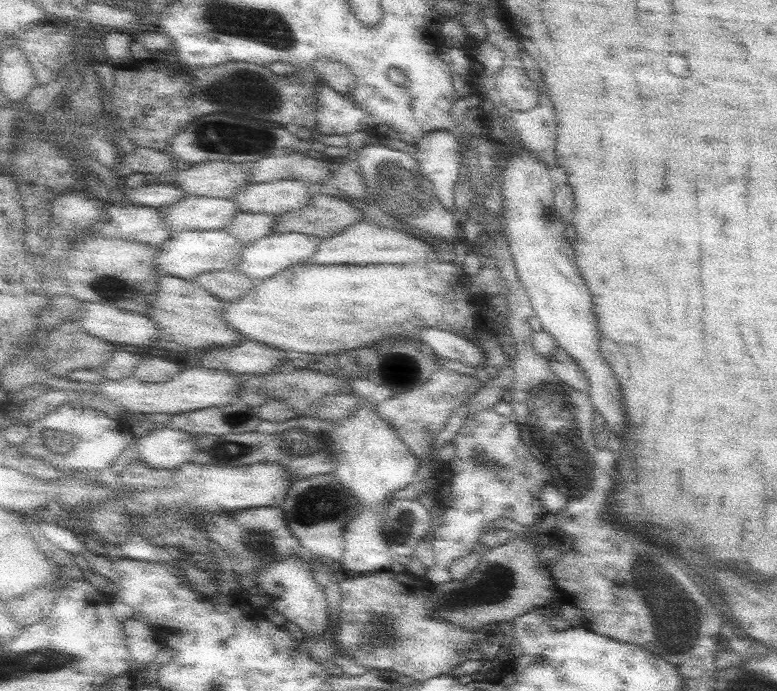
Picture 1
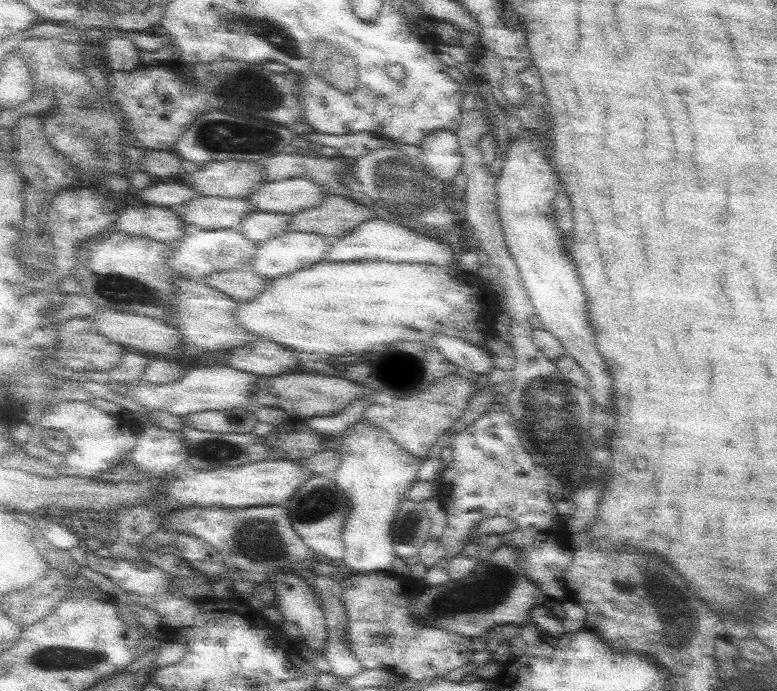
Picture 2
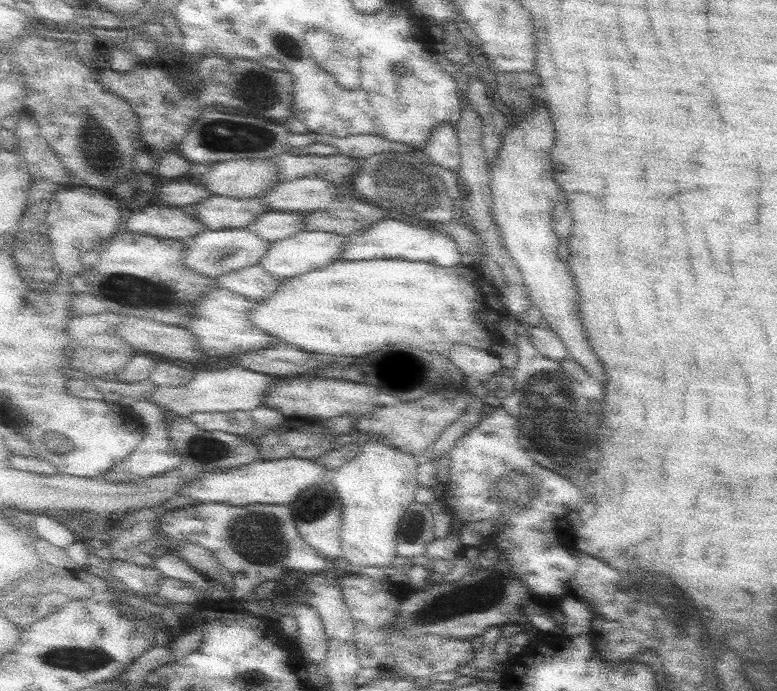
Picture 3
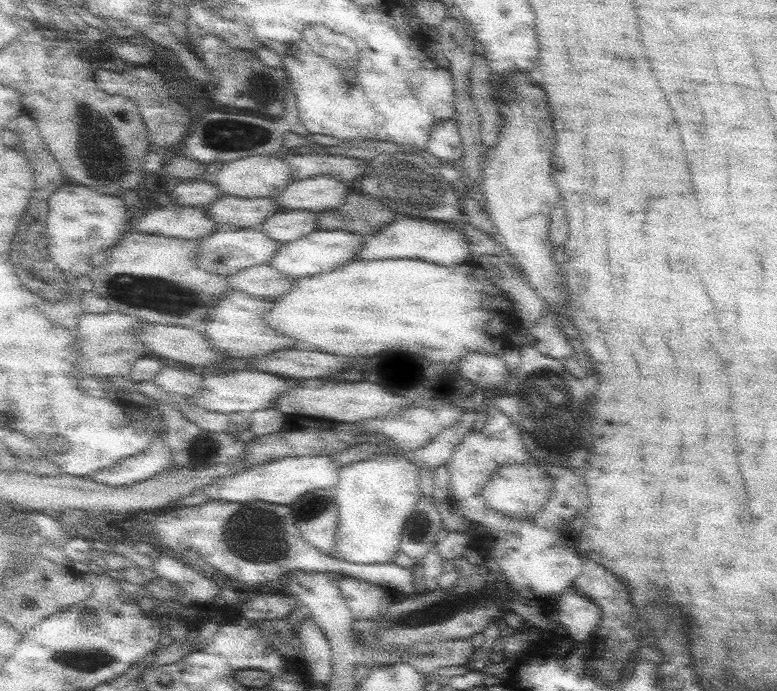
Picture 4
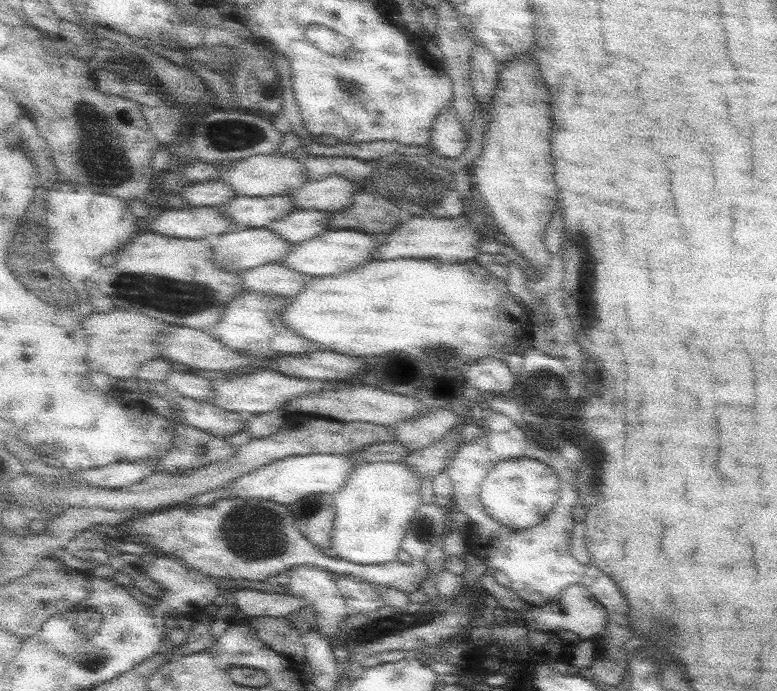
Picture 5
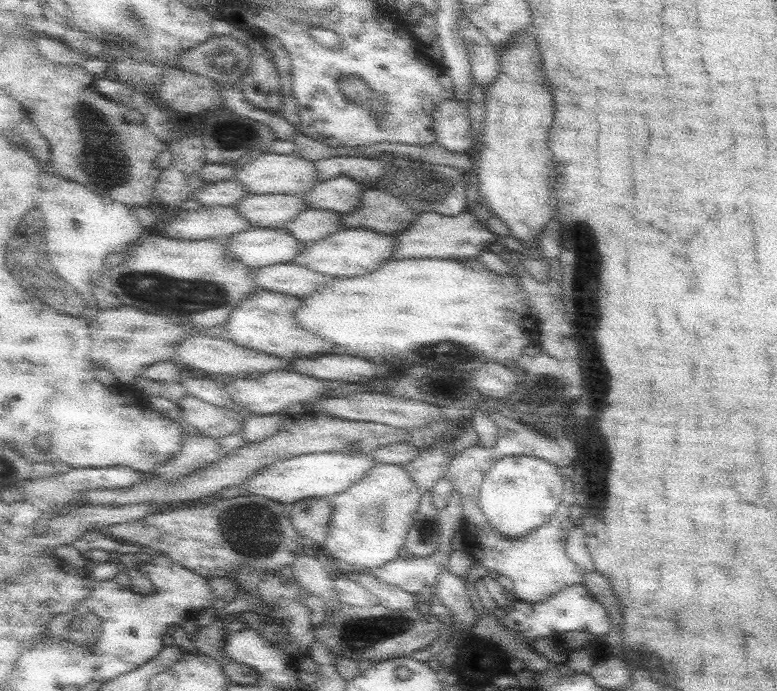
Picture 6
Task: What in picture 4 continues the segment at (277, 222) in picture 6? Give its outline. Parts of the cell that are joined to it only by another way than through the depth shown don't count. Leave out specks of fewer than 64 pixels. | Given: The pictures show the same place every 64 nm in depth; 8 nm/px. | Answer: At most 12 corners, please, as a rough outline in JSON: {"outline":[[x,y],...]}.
{"outline":[[222,195],[206,207],[221,230],[260,228],[274,197]]}

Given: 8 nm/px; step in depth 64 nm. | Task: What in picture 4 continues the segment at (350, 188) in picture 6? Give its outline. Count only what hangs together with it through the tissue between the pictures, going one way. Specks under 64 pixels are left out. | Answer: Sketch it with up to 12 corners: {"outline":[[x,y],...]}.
{"outline":[[334,176],[298,180],[281,210],[336,210],[351,190]]}

